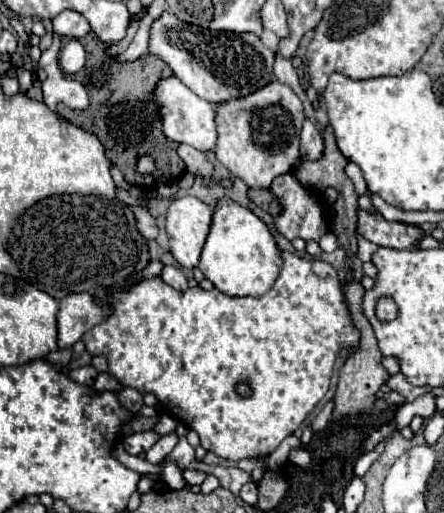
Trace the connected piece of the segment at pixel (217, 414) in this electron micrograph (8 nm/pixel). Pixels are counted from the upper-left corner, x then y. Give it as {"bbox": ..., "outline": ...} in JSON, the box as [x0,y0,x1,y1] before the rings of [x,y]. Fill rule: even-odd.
{"bbox":[82,252,360,460],"outline":[[[280,252],[282,258],[282,270],[278,272],[276,282],[272,284],[272,288],[262,294],[262,296],[242,296],[242,298],[228,298],[224,296],[220,290],[200,290],[200,288],[190,288],[186,292],[178,292],[174,288],[170,288],[162,278],[152,278],[152,280],[142,280],[136,286],[132,286],[126,292],[118,292],[116,296],[112,296],[114,302],[114,312],[100,324],[96,324],[88,334],[82,336],[82,340],[86,342],[86,348],[92,356],[96,354],[104,354],[108,358],[108,372],[112,376],[116,376],[124,386],[132,386],[136,390],[140,390],[142,394],[146,392],[154,392],[160,406],[164,408],[164,412],[170,412],[174,418],[178,418],[180,422],[186,422],[188,428],[196,430],[202,442],[202,448],[206,448],[208,452],[214,452],[216,456],[224,458],[224,460],[244,460],[244,458],[262,458],[266,454],[272,454],[280,442],[294,434],[304,420],[308,418],[308,414],[318,406],[318,402],[324,398],[324,394],[328,392],[328,380],[332,374],[332,368],[336,364],[336,356],[340,350],[346,350],[346,354],[354,354],[358,352],[358,342],[360,342],[360,330],[354,326],[352,316],[350,316],[350,308],[346,302],[346,296],[342,292],[342,284],[338,280],[338,272],[332,264],[318,260],[318,258],[302,258],[298,254],[292,252]],[[248,380],[252,394],[250,396],[240,396],[236,392],[236,386],[240,382]]]}

